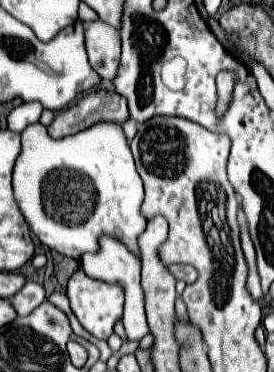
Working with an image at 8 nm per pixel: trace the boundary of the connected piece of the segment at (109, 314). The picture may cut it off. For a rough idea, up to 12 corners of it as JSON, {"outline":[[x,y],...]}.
{"outline":[[83,271],[67,297],[79,323],[97,339],[123,317],[123,289]]}

